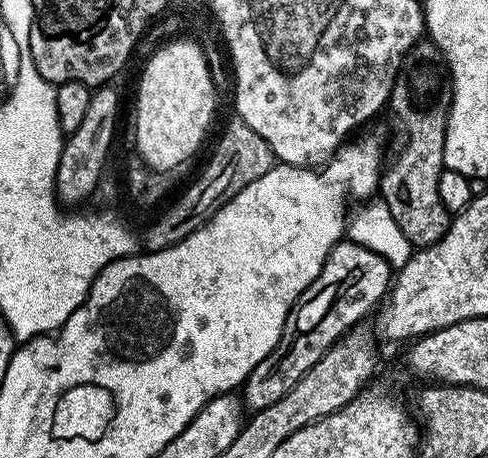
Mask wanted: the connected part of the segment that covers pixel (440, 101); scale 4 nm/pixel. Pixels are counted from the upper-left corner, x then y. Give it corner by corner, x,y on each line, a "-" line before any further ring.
421,39
413,45
404,56
404,63
392,88
392,98
387,108
396,116
396,125
404,136
404,142
396,153
396,158
387,162
386,168
379,174
379,196
384,205
390,207
390,215
394,215
394,223
402,227
402,235
410,239
416,249
424,249
427,245
438,243
446,235
450,224
450,214
438,195
438,179
445,169
443,165
443,147
445,146
447,116
450,115
452,99
451,75
448,72
446,59
442,51
429,39

